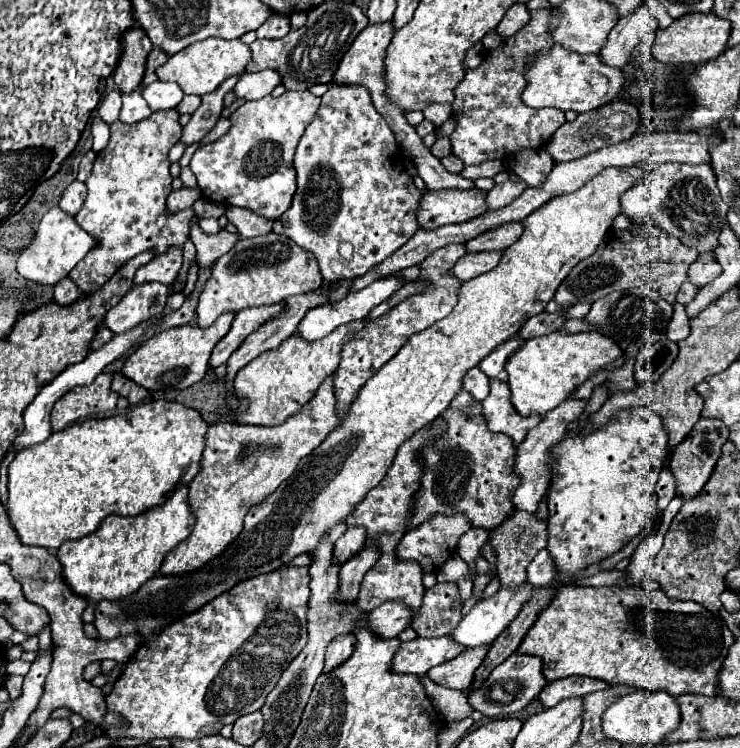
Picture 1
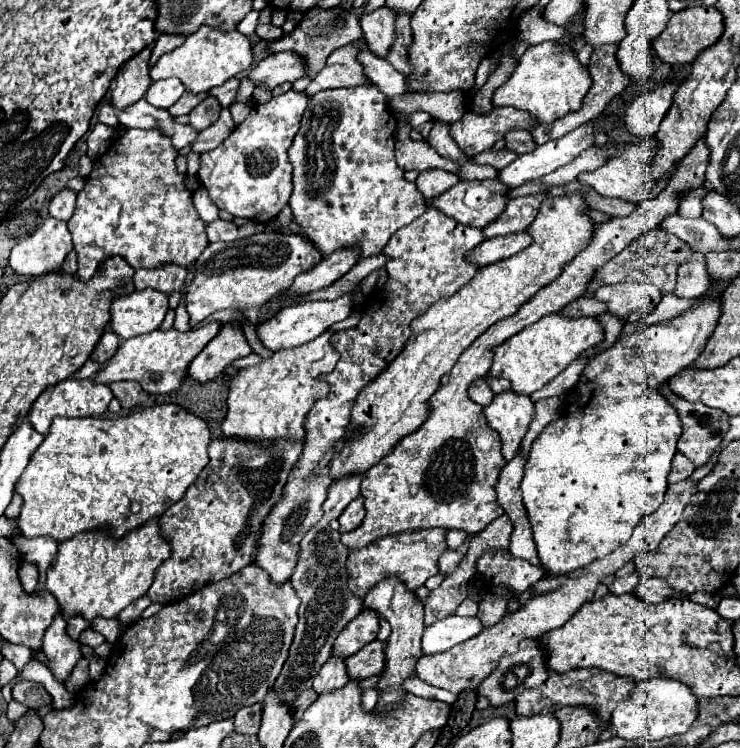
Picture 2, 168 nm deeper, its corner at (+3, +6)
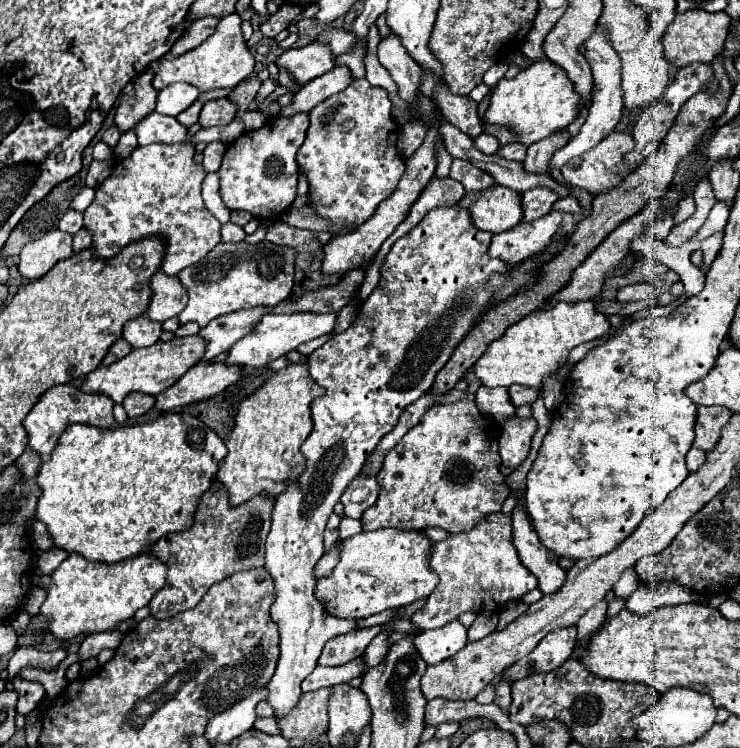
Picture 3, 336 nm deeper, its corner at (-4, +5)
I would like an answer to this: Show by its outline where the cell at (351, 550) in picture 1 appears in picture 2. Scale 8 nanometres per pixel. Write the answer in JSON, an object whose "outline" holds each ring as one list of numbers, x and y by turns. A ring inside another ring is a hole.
{"outline":[[357,496,347,508,345,512,339,516,339,524,341,524,341,532,349,532,355,526,359,526,359,522,363,522,365,516,365,508,363,508,363,496]]}

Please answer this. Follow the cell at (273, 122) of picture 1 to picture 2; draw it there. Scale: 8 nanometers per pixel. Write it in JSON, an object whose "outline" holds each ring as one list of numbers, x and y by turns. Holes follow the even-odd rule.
{"outline":[[295,90,275,96,267,104,253,104,251,114,233,130,233,134,229,134,221,146,201,154,197,178,207,188,219,210,227,210,233,216,247,220,257,220,261,224,267,224,283,210,293,188,287,150,299,130,307,104,309,98]]}

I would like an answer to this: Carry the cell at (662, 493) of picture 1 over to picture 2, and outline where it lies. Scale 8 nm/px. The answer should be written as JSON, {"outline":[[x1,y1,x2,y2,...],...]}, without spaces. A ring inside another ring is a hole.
{"outline":[[677,452,677,456,673,458,673,472,669,474,669,484,675,484,675,482,681,482,681,480,687,480,691,474,693,474,695,466,689,458,685,458,683,454]]}

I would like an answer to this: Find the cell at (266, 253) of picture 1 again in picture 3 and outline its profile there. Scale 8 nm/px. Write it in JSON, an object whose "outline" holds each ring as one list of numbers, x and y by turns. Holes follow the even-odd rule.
{"outline":[[246,241,240,243,218,243,204,261,198,261,192,267,186,267,178,279,188,287,188,305,178,315,180,325,188,321,196,321,200,327,206,327,214,317,248,309,256,305,272,307,284,301,294,287,296,273,296,251,286,245,272,245,268,241,260,241,250,245]]}

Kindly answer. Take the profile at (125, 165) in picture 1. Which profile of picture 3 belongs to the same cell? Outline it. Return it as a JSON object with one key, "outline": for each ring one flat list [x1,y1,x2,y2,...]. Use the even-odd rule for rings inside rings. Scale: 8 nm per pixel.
{"outline":[[150,143,136,147,128,159,114,165,110,177,96,187,96,197,84,211,84,229,92,235,90,249,96,259,110,259,132,241,156,235,166,247,160,271,176,277,220,243,220,221,210,215,200,195,206,173,192,157,194,145,190,143]]}

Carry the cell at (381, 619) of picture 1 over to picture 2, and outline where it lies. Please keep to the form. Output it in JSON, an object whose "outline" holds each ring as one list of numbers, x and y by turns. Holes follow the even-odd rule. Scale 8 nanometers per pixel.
{"outline":[[363,610,357,618,353,618,335,638,331,656,347,658,361,650,365,644,373,642,379,632,379,620,373,610]]}

